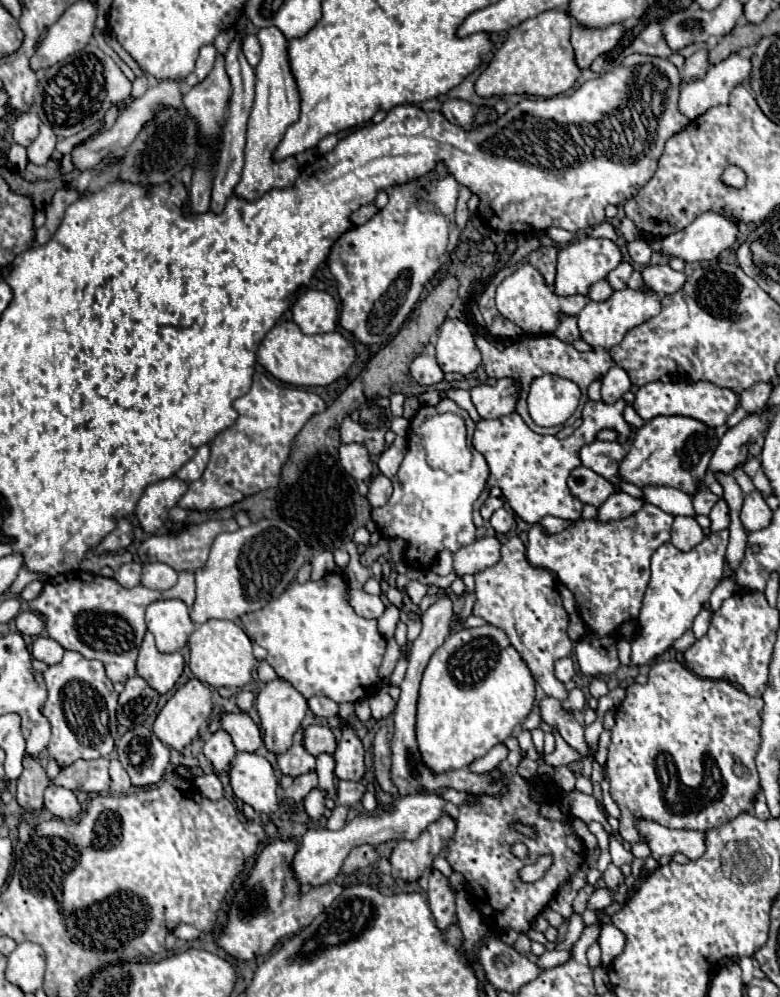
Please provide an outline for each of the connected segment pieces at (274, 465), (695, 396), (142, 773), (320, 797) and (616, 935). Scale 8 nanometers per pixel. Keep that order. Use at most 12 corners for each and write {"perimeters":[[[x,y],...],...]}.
{"perimeters":[[[255,373],[181,509],[275,489],[325,401]],[[653,381],[637,389],[643,421],[683,415],[721,427],[739,397],[713,383]],[[143,725],[117,753],[131,783],[159,783],[169,747]],[[311,789],[305,813],[317,823],[325,813],[325,793]],[[603,925],[599,945],[603,967],[623,953],[625,935],[615,925]]]}

